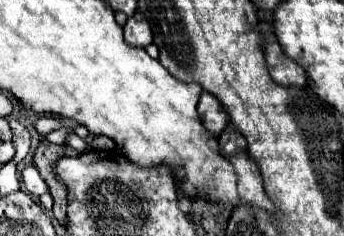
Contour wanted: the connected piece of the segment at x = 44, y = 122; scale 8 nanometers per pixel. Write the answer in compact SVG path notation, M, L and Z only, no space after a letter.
M41 116L41 118L37 120L35 128L37 128L37 132L39 132L39 134L47 136L49 132L53 132L53 130L61 128L61 120L59 120L59 118L51 118L51 116Z

